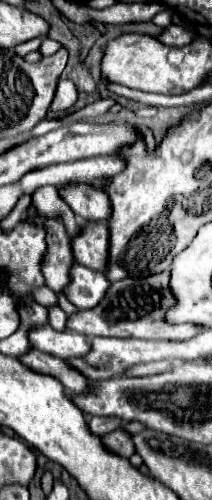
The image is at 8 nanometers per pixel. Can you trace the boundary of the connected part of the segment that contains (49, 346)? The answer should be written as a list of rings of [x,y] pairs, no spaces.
[[[40,326],[30,332],[30,342],[34,348],[44,350],[56,358],[70,360],[86,356],[92,350],[92,344],[88,336],[82,336],[78,332],[58,332],[50,326]]]

